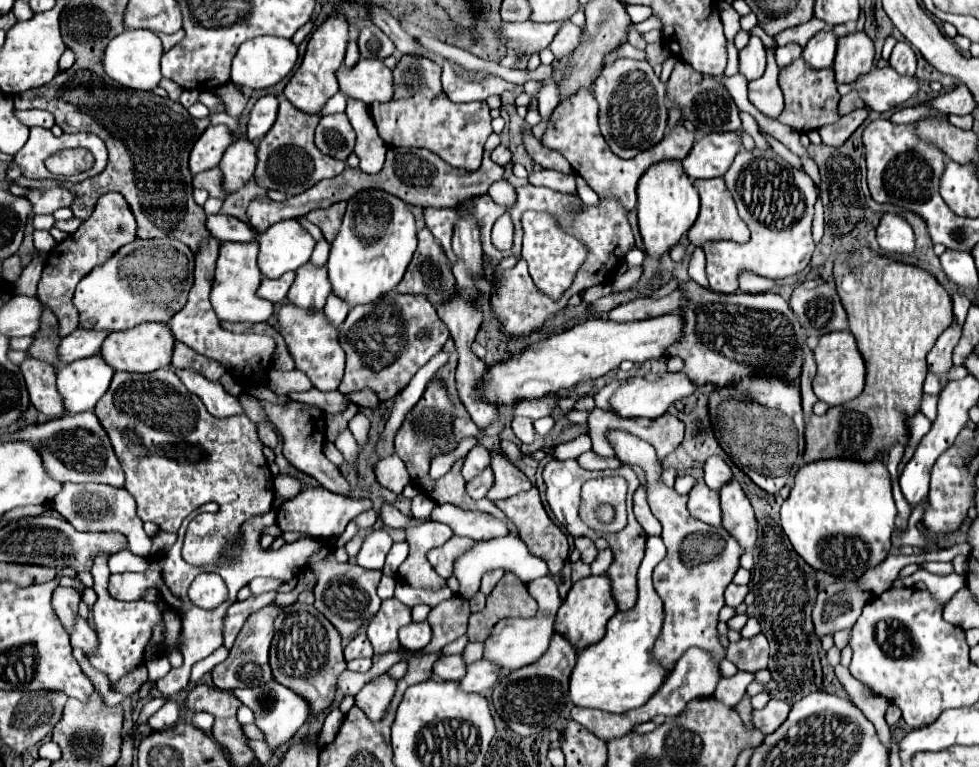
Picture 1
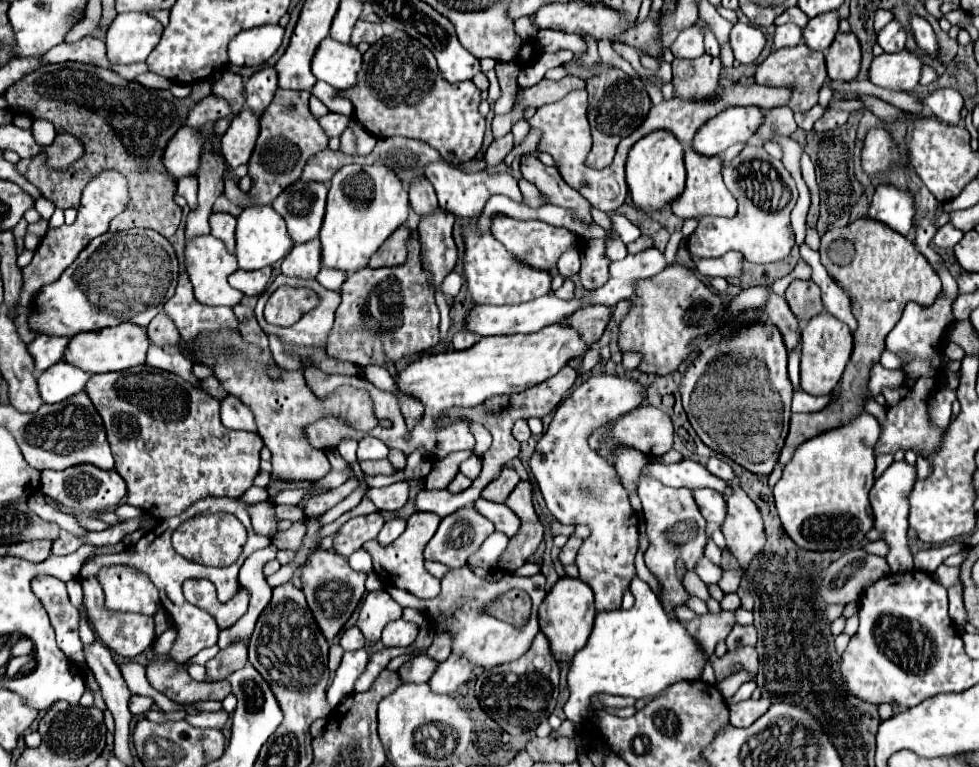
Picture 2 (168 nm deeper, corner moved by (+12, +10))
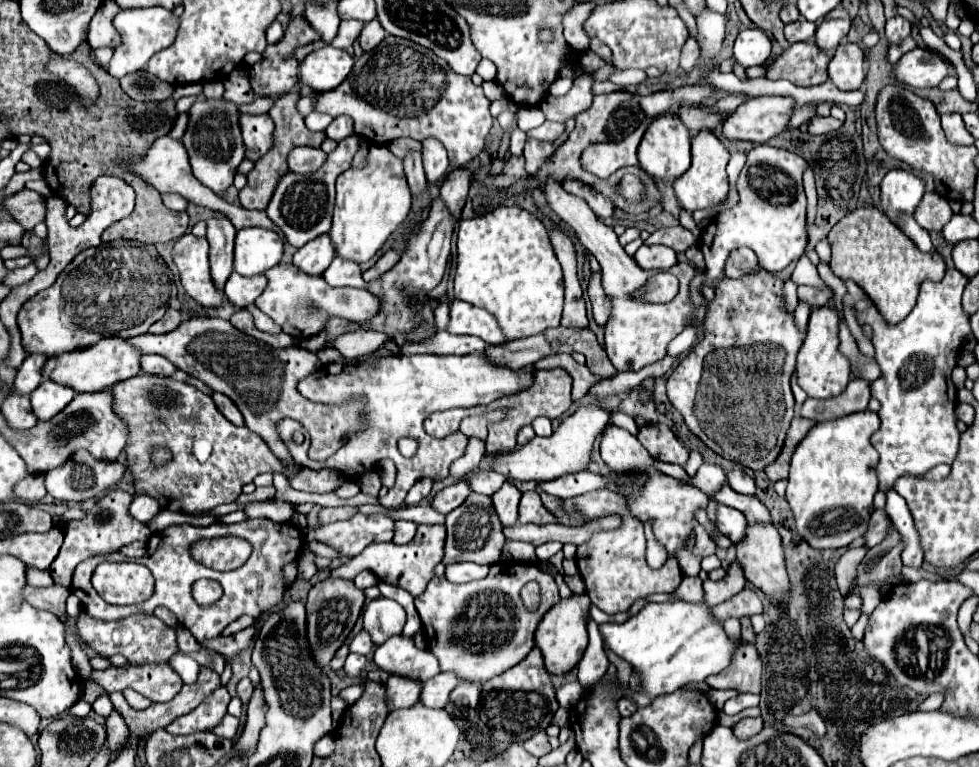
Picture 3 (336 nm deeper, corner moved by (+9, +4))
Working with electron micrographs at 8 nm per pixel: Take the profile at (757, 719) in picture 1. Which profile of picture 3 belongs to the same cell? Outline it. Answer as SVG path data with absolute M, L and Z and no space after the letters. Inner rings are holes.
M756 717L756 719L740 719L740 721L732 727L732 731L734 731L734 735L736 735L738 739L750 739L750 737L758 735L760 729L762 729L762 719L760 719L760 717Z

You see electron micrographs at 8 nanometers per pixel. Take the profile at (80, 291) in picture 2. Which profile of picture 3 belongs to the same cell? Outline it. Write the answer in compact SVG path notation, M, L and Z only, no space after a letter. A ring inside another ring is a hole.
M116 239L110 243L102 243L98 247L90 247L72 259L72 263L62 271L62 275L58 275L52 287L40 291L38 295L34 295L34 299L28 299L22 305L18 313L22 347L28 355L42 353L44 357L54 357L74 349L86 349L104 337L130 339L142 335L148 331L152 323L162 319L172 295L176 295L174 275L158 257L154 245Z

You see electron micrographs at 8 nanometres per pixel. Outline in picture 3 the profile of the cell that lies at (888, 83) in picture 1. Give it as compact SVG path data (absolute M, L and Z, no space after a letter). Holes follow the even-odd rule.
M918 47L896 63L894 75L910 87L938 87L948 75L948 61L936 51Z

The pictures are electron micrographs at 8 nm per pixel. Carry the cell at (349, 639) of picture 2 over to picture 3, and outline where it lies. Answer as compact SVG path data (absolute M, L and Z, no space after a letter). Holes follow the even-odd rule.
M360 631L360 633L352 639L352 643L350 643L350 651L360 653L360 655L368 655L372 647L374 647L374 643L372 643L372 639L370 639L370 635L368 635L366 631Z

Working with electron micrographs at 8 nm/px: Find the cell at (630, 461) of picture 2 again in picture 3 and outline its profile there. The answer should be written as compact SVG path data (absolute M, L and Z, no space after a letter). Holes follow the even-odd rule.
M612 423L606 425L606 431L602 431L600 453L606 465L618 473L654 463L650 453L642 447L642 443L638 443L634 435L630 435L626 429L616 427Z

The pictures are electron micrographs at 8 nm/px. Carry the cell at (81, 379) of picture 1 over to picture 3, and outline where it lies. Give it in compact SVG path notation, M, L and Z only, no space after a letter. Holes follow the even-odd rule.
M42 379L42 383L34 389L34 393L30 393L34 417L38 421L52 419L56 413L60 413L72 401L74 395L76 395L76 391L72 391L70 387L58 385L50 379Z

